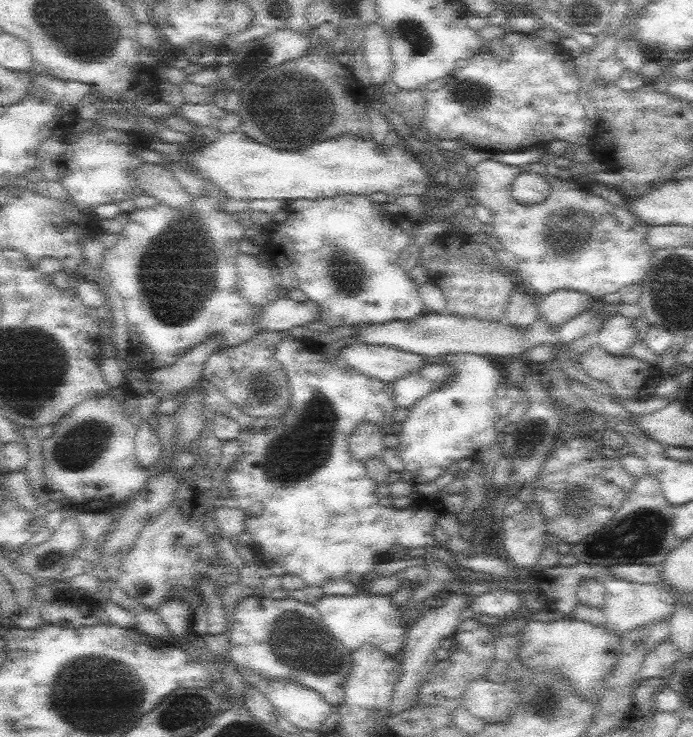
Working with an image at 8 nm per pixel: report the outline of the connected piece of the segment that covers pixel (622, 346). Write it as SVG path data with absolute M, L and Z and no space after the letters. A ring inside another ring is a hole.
M621 313L608 317L598 334L598 342L604 346L604 350L616 356L632 354L636 338L639 338L638 330L632 324L632 319Z

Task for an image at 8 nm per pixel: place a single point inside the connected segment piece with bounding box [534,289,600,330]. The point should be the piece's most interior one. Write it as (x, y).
(559, 307)

